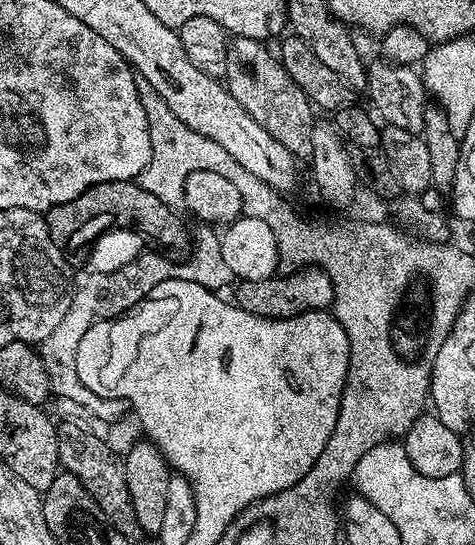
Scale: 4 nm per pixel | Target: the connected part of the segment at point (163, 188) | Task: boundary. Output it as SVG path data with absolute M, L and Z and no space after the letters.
M182 127L179 133L168 133L167 137L151 139L151 157L147 165L142 169L139 182L147 193L155 193L159 201L169 199L167 205L173 208L173 199L185 202L185 188L181 185L181 179L187 181L187 177L196 171L210 171L211 173L223 173L225 177L233 180L235 169L239 169L239 161L223 149L211 137L203 137L203 133L195 133L195 129Z

